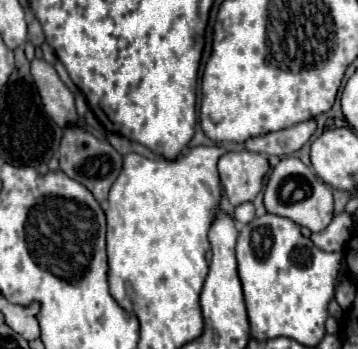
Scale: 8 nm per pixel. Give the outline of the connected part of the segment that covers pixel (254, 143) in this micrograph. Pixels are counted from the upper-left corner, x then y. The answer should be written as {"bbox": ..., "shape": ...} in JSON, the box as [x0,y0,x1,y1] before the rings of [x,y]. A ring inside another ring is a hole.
{"bbox":[242,120,318,156],"shape":[[[308,120],[308,122],[296,124],[286,130],[248,138],[242,146],[250,152],[260,152],[260,154],[268,154],[268,156],[290,156],[310,140],[310,136],[316,132],[316,128],[318,128],[316,122]]]}

